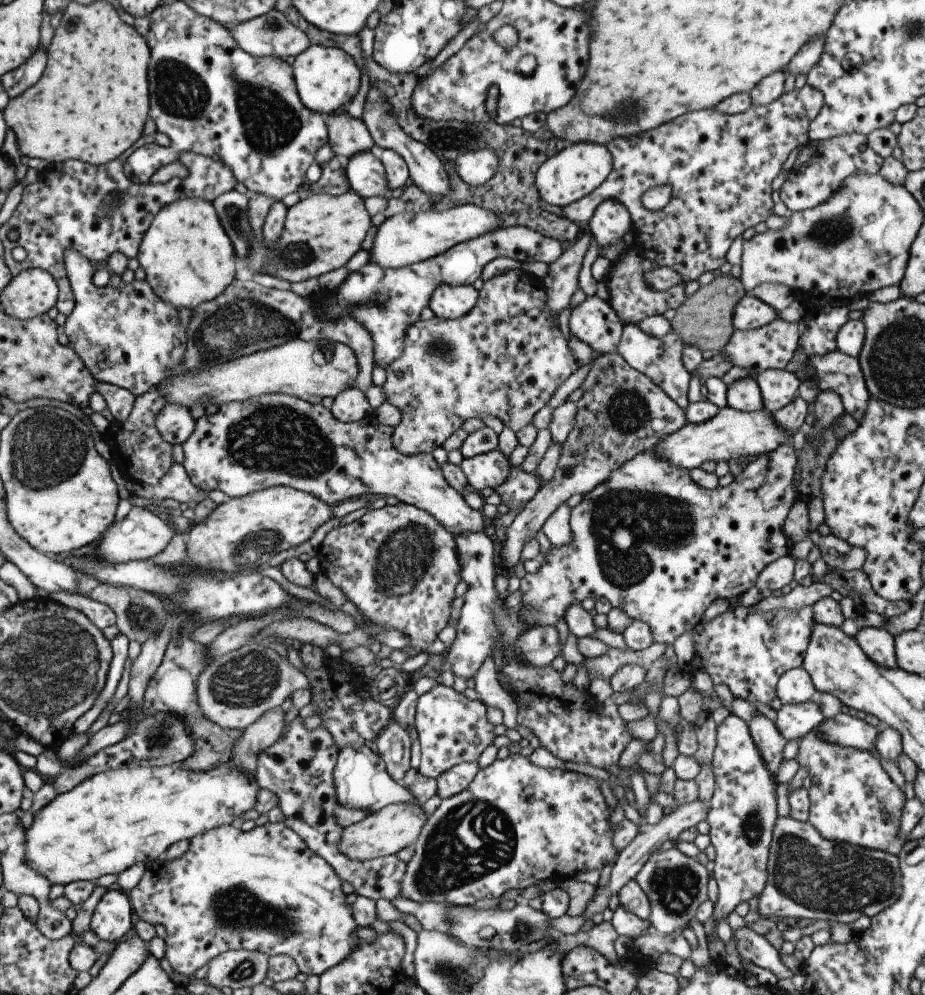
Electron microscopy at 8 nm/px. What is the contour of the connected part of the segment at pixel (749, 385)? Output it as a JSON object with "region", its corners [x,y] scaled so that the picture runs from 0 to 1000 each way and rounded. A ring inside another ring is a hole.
{"region":[[[814,378],[794,382],[785,389],[785,407],[801,414],[826,410],[819,386]]]}

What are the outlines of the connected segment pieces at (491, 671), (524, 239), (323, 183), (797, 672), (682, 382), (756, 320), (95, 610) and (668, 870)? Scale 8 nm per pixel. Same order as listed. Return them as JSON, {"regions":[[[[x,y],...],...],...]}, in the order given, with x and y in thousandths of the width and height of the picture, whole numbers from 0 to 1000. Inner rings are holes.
{"regions":[[[[524,659],[520,669],[510,679],[514,695],[518,697],[519,705],[525,711],[538,712],[543,716],[543,728],[549,733],[556,733],[563,742],[570,743],[574,741],[575,734],[568,730],[561,729],[558,723],[560,718],[560,710],[556,702],[537,685],[535,680],[536,669],[532,660]]],[[[563,226],[542,228],[493,245],[475,257],[439,268],[415,270],[410,266],[396,264],[378,273],[361,291],[359,305],[349,312],[343,312],[339,306],[339,311],[346,321],[365,321],[371,317],[379,317],[401,337],[404,366],[416,370],[434,356],[440,332],[454,321],[453,316],[458,308],[463,308],[470,288],[476,285],[509,286],[518,279],[520,269],[539,257],[548,257],[562,264],[583,262],[595,266],[608,256],[609,250],[610,245],[603,241],[587,237],[573,229]]],[[[360,158],[346,167],[345,180],[339,184],[334,184],[332,190],[322,187],[321,195],[325,199],[336,196],[355,195],[364,197],[378,191],[374,177],[372,176],[372,161]]],[[[862,670],[842,679],[838,697],[845,708],[864,708],[880,702],[882,695],[870,672]]],[[[675,327],[671,331],[666,354],[682,370],[699,378],[728,404],[731,404],[736,412],[741,412],[746,405],[743,400],[746,376],[737,365],[737,350],[738,346],[735,340],[725,332],[719,338],[710,340],[693,334],[689,327]]],[[[804,295],[794,308],[790,324],[794,331],[806,333],[831,326],[841,316],[812,295]]],[[[62,594],[53,601],[65,608],[86,613],[107,633],[124,628],[125,619],[120,610],[98,603],[95,599],[91,600],[85,596],[75,594]]],[[[730,850],[722,854],[710,854],[701,860],[699,866],[691,873],[685,883],[701,903],[701,926],[712,941],[721,941],[732,933],[744,931],[756,908],[764,904],[764,879],[761,866],[738,859]]]]}

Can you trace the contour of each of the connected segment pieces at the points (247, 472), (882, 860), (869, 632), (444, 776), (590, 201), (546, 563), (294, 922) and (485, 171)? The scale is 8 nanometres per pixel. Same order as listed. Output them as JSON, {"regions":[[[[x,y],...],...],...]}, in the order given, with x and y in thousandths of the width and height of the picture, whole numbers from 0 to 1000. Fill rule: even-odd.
{"regions":[[[[293,395],[240,406],[231,416],[221,416],[211,421],[210,431],[196,446],[199,456],[197,469],[206,486],[215,492],[239,492],[249,501],[302,487],[337,496],[360,510],[376,501],[408,496],[415,501],[424,498],[462,514],[488,537],[522,534],[528,523],[519,513],[505,509],[501,499],[483,486],[466,455],[435,457],[425,450],[424,434],[425,430],[410,426],[405,415],[381,425],[370,425],[347,405],[338,407],[308,395]]],[[[841,820],[835,832],[830,852],[829,880],[827,892],[819,901],[821,922],[842,925],[845,923],[872,923],[893,925],[923,930],[930,920],[942,923],[956,913],[961,913],[975,896],[973,872],[969,860],[955,855],[945,855],[891,843],[872,825],[867,827],[851,821]]],[[[931,630],[923,642],[935,659],[945,666],[957,671],[970,670],[966,660],[966,639],[955,630]]],[[[514,765],[490,769],[471,782],[470,798],[477,803],[493,799],[506,791],[518,773]]],[[[870,84],[866,88],[861,87],[853,92],[845,92],[842,98],[839,98],[836,103],[828,106],[811,106],[803,113],[787,116],[776,112],[775,110],[760,110],[756,113],[745,113],[745,115],[738,115],[734,119],[729,119],[723,123],[714,125],[710,129],[702,132],[690,133],[690,136],[680,136],[679,138],[665,138],[655,145],[655,150],[662,157],[662,170],[661,173],[654,178],[654,181],[640,191],[637,195],[634,195],[630,199],[614,205],[609,208],[609,218],[615,220],[617,223],[636,223],[641,215],[645,206],[654,200],[663,200],[669,202],[681,215],[682,229],[688,236],[689,247],[686,247],[696,257],[702,257],[703,262],[710,268],[721,268],[729,271],[738,284],[746,281],[754,281],[760,273],[773,273],[777,270],[777,267],[784,263],[784,253],[788,251],[790,243],[797,240],[797,237],[808,231],[811,227],[816,227],[821,223],[827,223],[835,215],[834,208],[836,202],[834,202],[834,187],[832,183],[840,177],[843,172],[844,165],[849,163],[851,155],[855,153],[857,149],[862,147],[868,147],[874,141],[874,127],[875,124],[881,119],[881,116],[885,113],[885,110],[890,107],[890,95],[885,90],[876,87]],[[715,186],[724,187],[724,201],[721,206],[716,210],[708,213],[702,213],[694,208],[692,204],[693,196],[705,188],[711,188]]],[[[844,447],[837,453],[821,457],[816,462],[810,464],[799,476],[792,479],[786,488],[763,491],[754,488],[745,473],[739,470],[732,470],[722,465],[719,461],[709,461],[706,455],[694,453],[683,461],[678,462],[668,471],[659,474],[655,483],[642,488],[619,511],[616,511],[614,528],[616,531],[615,545],[605,550],[594,550],[586,562],[583,563],[584,569],[578,576],[568,576],[561,582],[560,594],[563,598],[562,612],[560,617],[566,620],[564,635],[571,634],[576,630],[599,630],[602,619],[608,619],[617,609],[617,606],[627,606],[632,601],[654,602],[662,609],[674,614],[680,623],[693,624],[703,629],[706,646],[717,646],[725,648],[726,645],[736,639],[741,634],[746,634],[755,623],[758,623],[760,614],[775,601],[782,601],[794,605],[810,591],[817,589],[819,577],[836,563],[852,557],[854,546],[846,537],[845,529],[861,503],[862,496],[856,489],[858,484],[859,456],[856,448]]],[[[289,825],[282,830],[275,830],[268,835],[253,832],[251,829],[240,828],[239,830],[229,832],[218,838],[209,839],[203,844],[203,853],[194,860],[194,862],[178,863],[176,860],[159,864],[157,866],[157,874],[148,888],[138,895],[138,904],[143,917],[150,925],[161,929],[174,929],[179,935],[179,956],[177,963],[183,967],[183,971],[194,979],[206,981],[211,975],[215,975],[217,971],[222,971],[225,967],[242,958],[252,954],[265,954],[268,956],[280,956],[289,961],[293,960],[310,960],[314,961],[321,970],[321,973],[328,979],[342,979],[345,981],[355,973],[366,969],[375,960],[385,952],[388,947],[386,940],[386,928],[379,919],[378,910],[373,909],[373,901],[369,895],[370,884],[362,878],[362,875],[328,846],[328,843],[317,836],[306,825],[291,826]]],[[[530,151],[501,154],[491,161],[491,172],[503,185],[522,185],[534,177],[537,160]]]]}

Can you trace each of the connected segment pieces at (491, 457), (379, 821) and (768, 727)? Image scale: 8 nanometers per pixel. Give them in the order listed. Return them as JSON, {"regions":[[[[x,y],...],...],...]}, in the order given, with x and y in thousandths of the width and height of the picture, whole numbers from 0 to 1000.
{"regions":[[[[537,451],[501,461],[495,469],[501,473],[506,486],[514,492],[522,490],[535,492],[547,483],[551,473],[549,460]]],[[[423,807],[402,817],[392,824],[374,830],[365,844],[365,855],[381,865],[398,865],[408,861],[427,859],[431,853],[446,849],[461,820],[455,810],[449,807]]],[[[822,719],[821,721],[814,722],[808,729],[810,738],[821,755],[823,764],[825,765],[826,771],[831,775],[831,778],[835,780],[837,787],[840,790],[839,778],[843,769],[843,766],[846,764],[844,761],[844,756],[846,756],[846,750],[852,745],[846,743],[845,740],[841,737],[839,730],[831,723]]]]}

